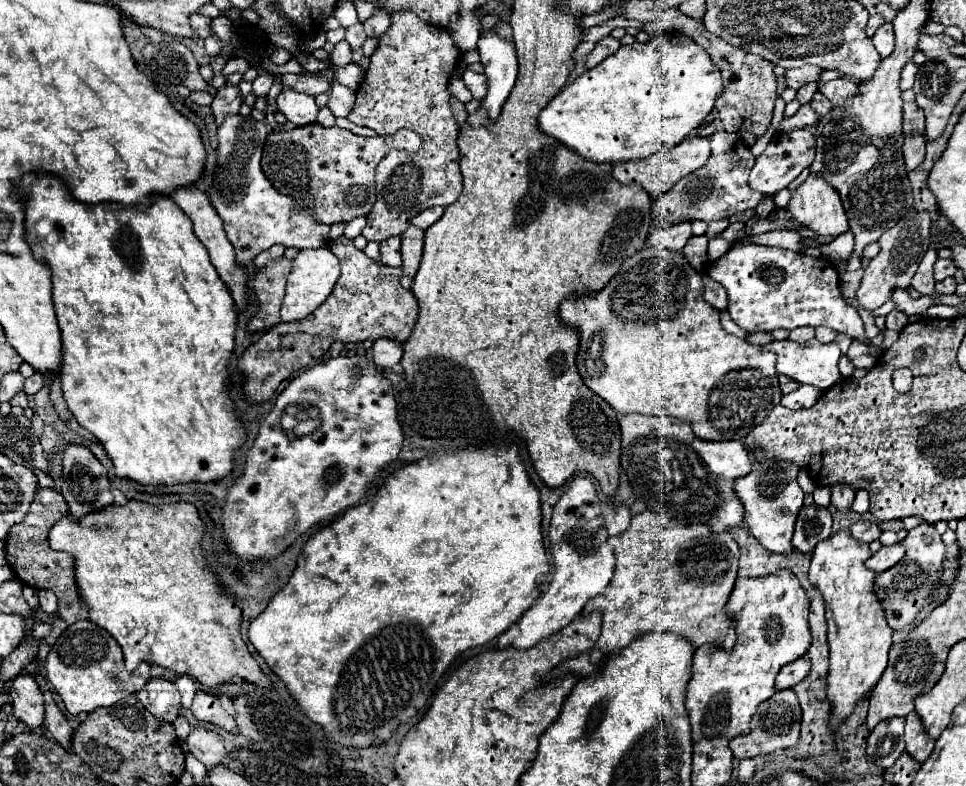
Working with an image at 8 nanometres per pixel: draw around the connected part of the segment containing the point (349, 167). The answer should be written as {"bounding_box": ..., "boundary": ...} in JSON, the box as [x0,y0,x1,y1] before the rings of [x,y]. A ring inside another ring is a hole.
{"bounding_box":[262,124,422,224],"boundary":[[[320,124],[298,126],[294,130],[270,132],[262,152],[262,170],[272,186],[286,196],[292,196],[298,206],[308,208],[320,224],[350,222],[356,216],[366,216],[376,200],[374,172],[378,162],[390,150],[418,152],[422,138],[412,130],[398,130],[394,136],[356,136],[338,126],[324,128]]]}

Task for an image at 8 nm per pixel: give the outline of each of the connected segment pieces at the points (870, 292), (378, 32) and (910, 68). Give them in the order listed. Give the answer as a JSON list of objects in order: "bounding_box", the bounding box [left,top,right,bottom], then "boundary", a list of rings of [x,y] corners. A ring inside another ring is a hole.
[{"bounding_box":[856,212,930,310],"boundary":[[[910,212],[906,214],[902,220],[896,222],[894,228],[890,228],[888,232],[882,234],[880,238],[880,252],[876,258],[870,260],[862,284],[856,292],[856,300],[862,308],[866,310],[876,310],[880,308],[886,300],[892,298],[894,290],[898,288],[908,288],[912,282],[912,276],[918,270],[918,264],[922,262],[926,250],[928,250],[928,238],[930,238],[930,214],[928,212]]]},{"bounding_box":[364,12,390,36],"boundary":[[[378,12],[364,22],[364,30],[368,36],[382,36],[388,30],[388,26],[390,26],[390,16],[384,12]]]},{"bounding_box":[900,62,918,90],"boundary":[[[908,62],[908,64],[904,66],[904,70],[902,70],[902,80],[900,80],[900,88],[902,88],[902,90],[912,88],[914,78],[916,78],[916,72],[918,72],[918,68],[916,68],[914,62]]]}]

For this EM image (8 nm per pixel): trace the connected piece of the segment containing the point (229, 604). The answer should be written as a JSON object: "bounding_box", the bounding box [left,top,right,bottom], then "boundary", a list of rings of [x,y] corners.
{"bounding_box":[50,500,272,688],"boundary":[[[130,500],[124,506],[110,506],[110,508],[104,508],[100,512],[94,512],[90,516],[84,516],[80,522],[72,520],[70,516],[64,516],[50,530],[50,546],[54,550],[64,550],[64,552],[68,552],[68,554],[74,556],[74,560],[76,560],[76,582],[78,582],[80,596],[82,596],[84,604],[90,606],[90,620],[94,624],[98,624],[100,628],[108,630],[114,636],[114,640],[120,644],[120,648],[124,652],[124,662],[126,662],[126,670],[128,672],[134,672],[140,662],[148,662],[148,664],[158,664],[162,668],[174,670],[176,674],[186,674],[186,676],[198,680],[200,684],[204,684],[208,688],[230,684],[230,682],[234,682],[236,676],[240,680],[244,680],[244,682],[252,682],[252,684],[262,686],[262,688],[272,688],[272,680],[260,670],[258,662],[252,658],[252,654],[248,652],[248,646],[244,644],[244,640],[240,636],[240,620],[242,620],[240,602],[218,584],[216,574],[212,572],[212,568],[208,566],[208,562],[206,562],[204,554],[202,554],[202,544],[200,542],[204,538],[204,528],[206,526],[200,520],[200,514],[198,514],[198,510],[196,510],[194,504],[176,502],[176,504],[154,506],[154,504],[148,504],[148,502]]]}

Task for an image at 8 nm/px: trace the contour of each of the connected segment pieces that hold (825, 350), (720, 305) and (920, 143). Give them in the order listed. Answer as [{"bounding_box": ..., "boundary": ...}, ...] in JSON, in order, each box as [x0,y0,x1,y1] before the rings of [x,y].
[{"bounding_box":[766,340,842,390],"boundary":[[[776,340],[776,342],[768,344],[766,348],[778,354],[778,364],[776,364],[778,374],[786,374],[800,384],[810,384],[820,390],[828,390],[830,386],[834,386],[842,380],[842,374],[838,370],[838,358],[842,356],[842,352],[840,352],[838,344],[834,344],[834,342],[822,344],[818,340],[810,340],[806,344],[796,344],[790,340]]]},{"bounding_box":[702,276,728,310],"boundary":[[[702,276],[704,280],[704,300],[712,304],[716,310],[726,310],[728,308],[728,298],[724,292],[722,284],[716,284],[710,276]]]},{"bounding_box":[904,136,926,172],"boundary":[[[908,136],[904,140],[904,160],[906,160],[906,170],[912,172],[916,170],[922,160],[924,160],[924,152],[926,152],[926,138],[924,136]]]}]

